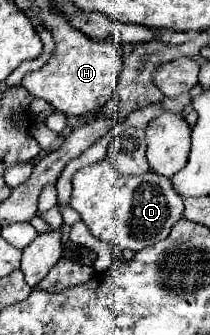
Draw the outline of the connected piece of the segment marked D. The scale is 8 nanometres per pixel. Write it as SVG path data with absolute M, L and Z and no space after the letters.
M107 159L87 165L73 175L71 207L79 211L91 235L107 241L111 247L119 245L131 251L139 251L165 239L171 227L183 217L185 209L183 199L171 191L169 179L163 179L153 171L137 177L123 177L115 167L111 167L111 163L107 163Z

